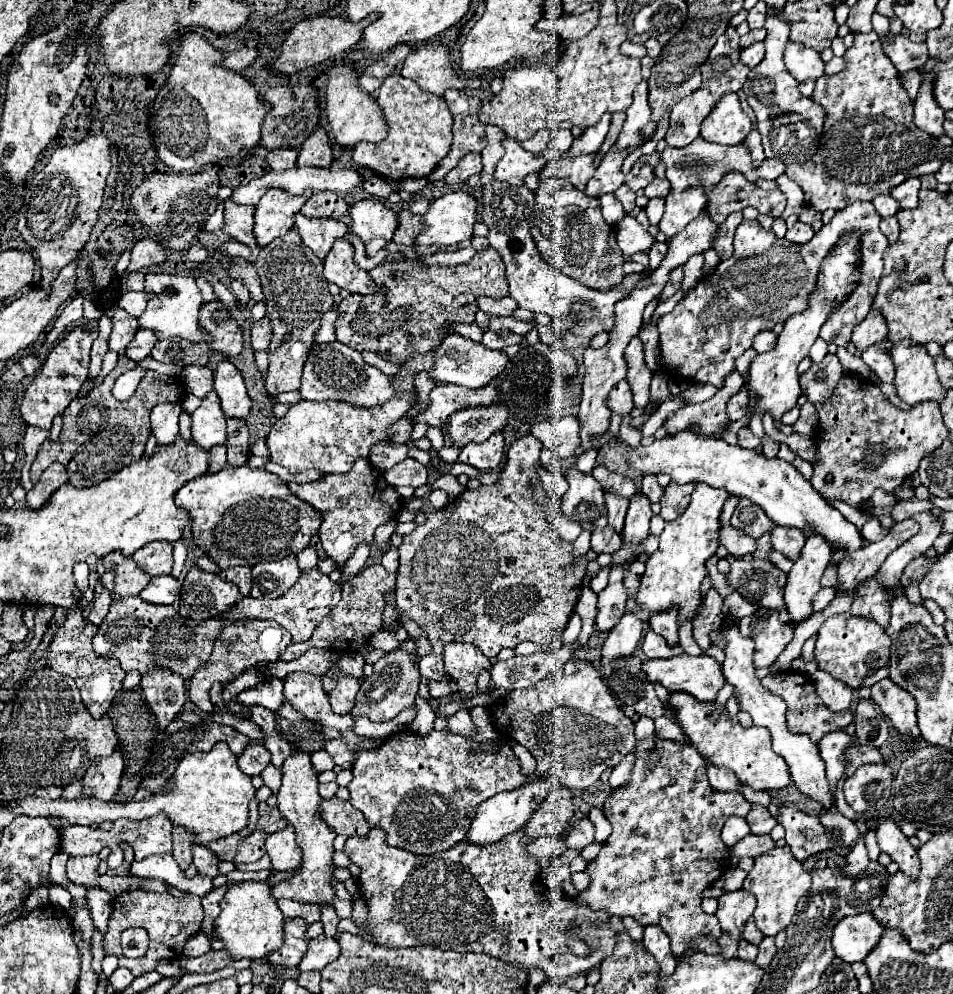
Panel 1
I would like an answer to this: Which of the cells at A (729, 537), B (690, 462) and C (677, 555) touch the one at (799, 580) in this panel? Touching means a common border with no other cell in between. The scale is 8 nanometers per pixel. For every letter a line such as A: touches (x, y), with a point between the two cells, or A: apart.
A: apart
B: touches (823, 537)
C: apart

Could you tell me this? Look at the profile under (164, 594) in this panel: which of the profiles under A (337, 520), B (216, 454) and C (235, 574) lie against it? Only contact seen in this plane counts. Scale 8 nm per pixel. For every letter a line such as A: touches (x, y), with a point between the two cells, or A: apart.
A: apart
B: apart
C: apart

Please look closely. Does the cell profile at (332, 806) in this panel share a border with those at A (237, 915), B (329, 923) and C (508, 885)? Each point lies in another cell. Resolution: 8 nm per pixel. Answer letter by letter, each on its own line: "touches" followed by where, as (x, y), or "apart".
A: apart
B: apart
C: touches (360, 835)

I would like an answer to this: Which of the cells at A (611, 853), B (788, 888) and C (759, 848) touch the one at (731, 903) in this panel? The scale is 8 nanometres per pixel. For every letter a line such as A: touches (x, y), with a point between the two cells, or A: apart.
A: touches (719, 923)
B: touches (755, 899)
C: apart

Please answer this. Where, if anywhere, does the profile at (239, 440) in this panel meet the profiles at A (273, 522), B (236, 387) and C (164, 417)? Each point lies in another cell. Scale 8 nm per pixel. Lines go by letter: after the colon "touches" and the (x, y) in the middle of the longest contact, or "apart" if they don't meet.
A: touches (236, 465)
B: touches (237, 417)
C: apart

